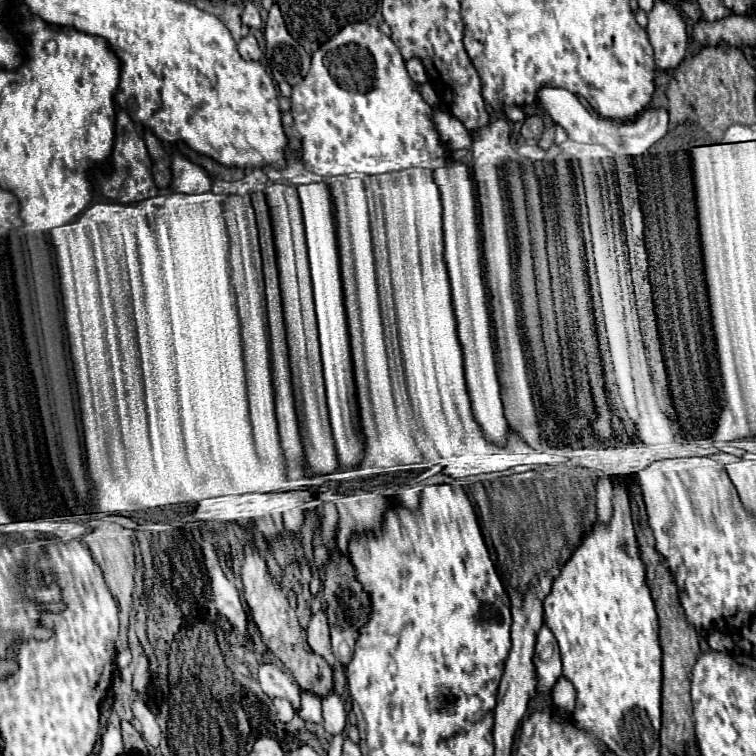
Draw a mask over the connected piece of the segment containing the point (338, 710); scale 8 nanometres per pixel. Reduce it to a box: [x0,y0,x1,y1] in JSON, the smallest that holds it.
[322,692,346,736]

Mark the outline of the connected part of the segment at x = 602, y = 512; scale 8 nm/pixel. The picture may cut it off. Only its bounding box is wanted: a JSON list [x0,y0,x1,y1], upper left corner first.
[596,476,614,524]

